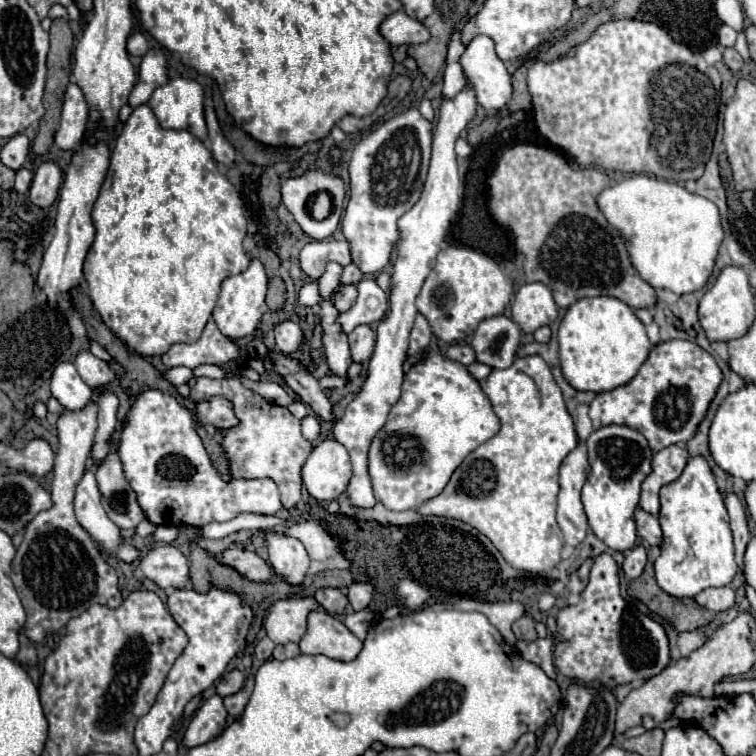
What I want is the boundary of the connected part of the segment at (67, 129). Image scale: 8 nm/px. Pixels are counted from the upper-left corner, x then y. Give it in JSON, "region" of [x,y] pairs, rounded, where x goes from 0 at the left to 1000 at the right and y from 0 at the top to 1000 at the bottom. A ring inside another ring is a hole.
{"region":[[[94,110],[86,120],[86,134],[81,144],[81,163],[73,173],[73,192],[81,200],[97,200],[112,176],[112,160],[115,160],[115,139],[110,131],[107,118]]]}

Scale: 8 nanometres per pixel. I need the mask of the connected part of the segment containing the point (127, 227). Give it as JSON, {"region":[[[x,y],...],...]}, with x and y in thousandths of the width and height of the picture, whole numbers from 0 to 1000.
{"region":[[[184,139],[184,142],[176,144],[173,155],[163,165],[163,173],[152,184],[152,197],[147,202],[147,218],[144,218],[139,242],[134,247],[134,255],[126,266],[120,287],[123,287],[128,311],[126,311],[126,319],[123,319],[115,340],[112,340],[112,353],[110,353],[112,372],[115,372],[118,388],[120,388],[120,398],[123,398],[126,409],[134,414],[139,430],[144,435],[149,435],[149,440],[155,440],[155,446],[160,446],[160,451],[165,451],[171,456],[171,462],[176,462],[179,467],[187,467],[189,472],[216,470],[229,454],[255,454],[255,451],[261,451],[266,446],[271,427],[276,425],[276,419],[284,409],[292,374],[300,366],[321,361],[332,348],[332,343],[324,337],[324,329],[321,329],[321,316],[324,316],[324,308],[327,308],[327,287],[324,287],[321,266],[319,266],[316,255],[290,229],[279,200],[269,192],[266,184],[261,184],[255,176],[242,173],[242,171],[234,173],[234,171],[210,168],[202,147],[194,139]]]}

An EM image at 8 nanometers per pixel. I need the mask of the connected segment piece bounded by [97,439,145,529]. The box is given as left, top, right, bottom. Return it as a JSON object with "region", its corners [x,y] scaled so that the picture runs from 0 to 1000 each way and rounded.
{"region":[[[152,581],[147,583],[147,599],[128,620],[128,639],[139,663],[142,681],[157,700],[179,700],[192,687],[192,679],[181,668],[176,647],[171,647],[171,639],[160,626]]]}

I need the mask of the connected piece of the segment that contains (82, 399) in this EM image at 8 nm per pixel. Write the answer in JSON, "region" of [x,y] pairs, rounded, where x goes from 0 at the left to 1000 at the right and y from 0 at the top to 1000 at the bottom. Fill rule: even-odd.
{"region":[[[81,480],[67,499],[67,520],[89,544],[107,544],[120,530],[120,515],[110,507],[97,480]]]}

